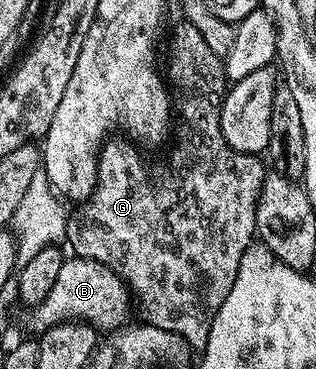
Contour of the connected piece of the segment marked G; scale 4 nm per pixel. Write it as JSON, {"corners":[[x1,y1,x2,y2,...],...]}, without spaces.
{"corners":[[178,22,178,24,173,28,173,41,171,41,169,44,169,76,167,72,167,84,171,89,171,108,175,113,175,136,177,132,177,141,174,142,173,149,171,149,169,152,169,157,166,158,165,164,148,164,148,162,145,161,139,153,137,153,138,145,136,143,130,142,125,138,106,139,105,143,100,145,99,155,97,158,97,185,92,188,88,198,80,201,80,203,74,207,77,209,75,209,73,213,71,211,68,213,67,219,63,225,64,239,67,241,67,243,69,242,71,247,73,247,73,250,71,250,73,256,81,256,84,260,94,260,100,264,106,264,116,276,120,276,121,279,124,280,126,288,128,288,130,293,132,293,132,295,135,297,136,307,138,304,138,306,141,307,142,314,145,315,142,316,144,323,150,324,151,326,159,326,159,330,171,330,175,334,179,334,182,338,185,339,186,342,189,343,190,349,193,350,203,350,207,346,207,338,209,337,209,331,213,325,215,314,219,310,219,306,223,306,223,302,227,298,227,294,231,294,231,286,235,282,235,274,239,270,239,262,243,258,243,254,246,252,246,250,249,249,250,244,254,243,255,233,257,231,255,210,257,209,257,200,259,197,261,197,261,187,263,186,263,182,265,181,265,177,267,175,267,168,265,169,264,166,261,165,262,157,260,155,251,152,236,152,236,150,231,146,227,146,227,142,223,138,223,134,221,133,221,101,223,99,223,87,221,88,221,80,224,81,225,79,226,74,223,67,222,57,217,56,215,54,215,50,211,50,211,46,207,46,207,42,203,42,203,34,199,34,199,30,195,30,195,26,191,26,190,24,186,24,184,22]]}

